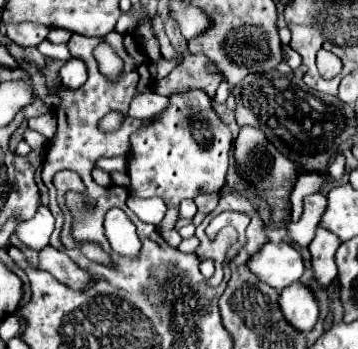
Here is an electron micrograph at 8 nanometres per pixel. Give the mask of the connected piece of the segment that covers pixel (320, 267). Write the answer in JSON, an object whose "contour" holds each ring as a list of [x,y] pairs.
{"contour":[[[319,227],[315,239],[309,245],[311,251],[311,267],[315,281],[325,289],[335,277],[337,277],[337,265],[335,265],[335,251],[339,247],[339,239],[329,233],[327,229]]]}

